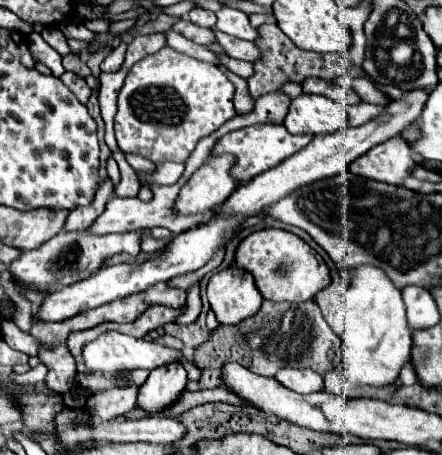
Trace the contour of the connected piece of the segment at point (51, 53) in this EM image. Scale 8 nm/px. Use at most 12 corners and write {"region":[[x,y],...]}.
{"region":[[39,32],[29,36],[31,56],[59,78],[62,57]]}

